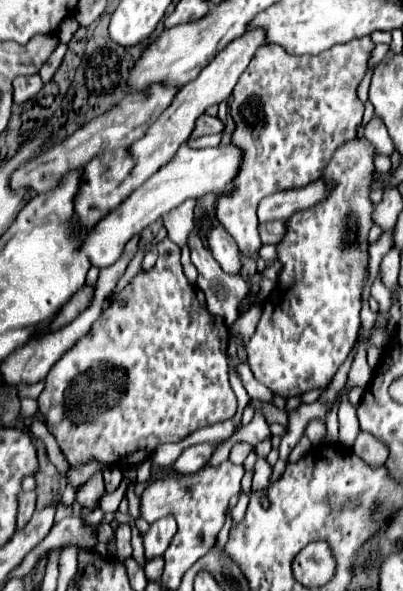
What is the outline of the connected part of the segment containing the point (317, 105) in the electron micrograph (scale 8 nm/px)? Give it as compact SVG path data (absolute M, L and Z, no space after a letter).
M358 37L344 45L336 45L320 55L292 55L280 45L262 45L248 69L238 79L234 89L234 101L230 105L230 115L236 121L236 131L232 141L240 145L244 153L244 169L236 177L232 191L226 191L216 201L216 219L222 227L236 239L242 255L256 255L262 247L258 235L258 201L282 189L298 189L308 181L320 179L320 173L334 157L336 149L344 143L356 139L358 125L362 123L364 103L358 99L358 85L362 83L374 43L370 37Z

